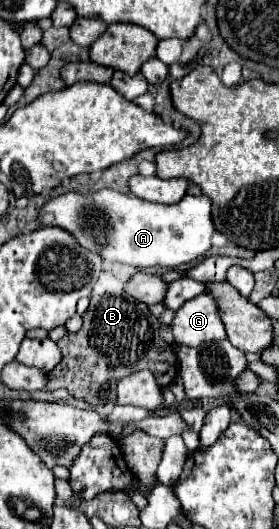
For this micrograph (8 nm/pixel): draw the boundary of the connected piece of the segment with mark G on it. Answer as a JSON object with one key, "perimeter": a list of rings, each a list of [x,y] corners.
{"perimeter":[[[202,294],[188,300],[174,316],[172,324],[174,342],[182,346],[200,346],[210,340],[224,340],[226,330],[220,320],[220,310],[212,296]]]}

